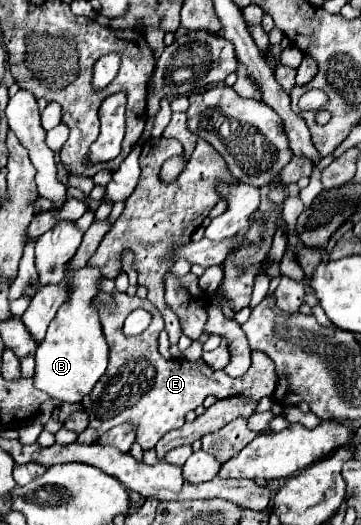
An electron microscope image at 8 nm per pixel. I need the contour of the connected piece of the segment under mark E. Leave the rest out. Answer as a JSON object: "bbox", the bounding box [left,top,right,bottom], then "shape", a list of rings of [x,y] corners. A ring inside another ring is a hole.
{"bbox":[77,292,277,448],"shape":[[[111,292],[111,294],[97,294],[95,298],[103,306],[99,308],[101,314],[101,326],[105,340],[109,344],[109,366],[105,374],[101,376],[101,382],[91,390],[91,394],[85,396],[81,402],[85,406],[85,412],[89,414],[89,428],[77,438],[81,444],[91,444],[99,436],[103,436],[109,428],[129,422],[137,430],[135,442],[141,444],[141,448],[153,448],[165,432],[171,432],[173,428],[179,428],[183,424],[183,418],[189,410],[195,410],[203,400],[213,394],[217,398],[229,398],[233,394],[245,394],[249,398],[263,398],[271,396],[277,384],[277,372],[273,366],[273,360],[267,358],[267,354],[253,352],[251,368],[243,374],[243,378],[231,378],[223,370],[213,370],[203,360],[191,362],[191,360],[165,360],[157,350],[157,338],[161,332],[161,314],[157,314],[157,308],[139,296],[129,296],[125,292]],[[135,308],[143,308],[151,312],[153,322],[151,326],[135,338],[127,338],[121,332],[123,320],[129,312]]]}

